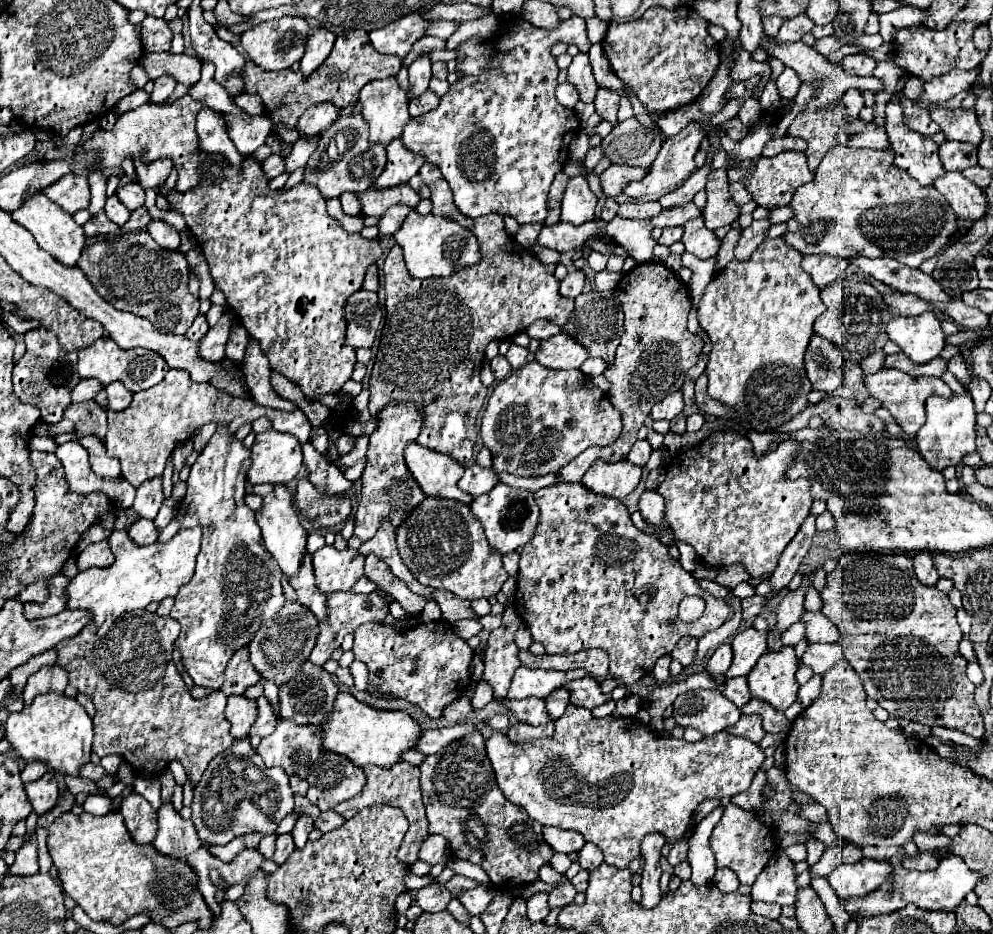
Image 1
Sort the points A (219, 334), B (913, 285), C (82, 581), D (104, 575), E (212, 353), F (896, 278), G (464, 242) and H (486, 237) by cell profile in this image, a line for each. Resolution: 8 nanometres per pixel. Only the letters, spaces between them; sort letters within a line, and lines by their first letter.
A E
B F
C D
G
H

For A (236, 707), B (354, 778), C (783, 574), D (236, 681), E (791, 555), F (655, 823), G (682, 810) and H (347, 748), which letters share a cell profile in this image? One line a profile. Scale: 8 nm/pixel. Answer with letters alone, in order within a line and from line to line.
A
B
C E
D
F G
H

